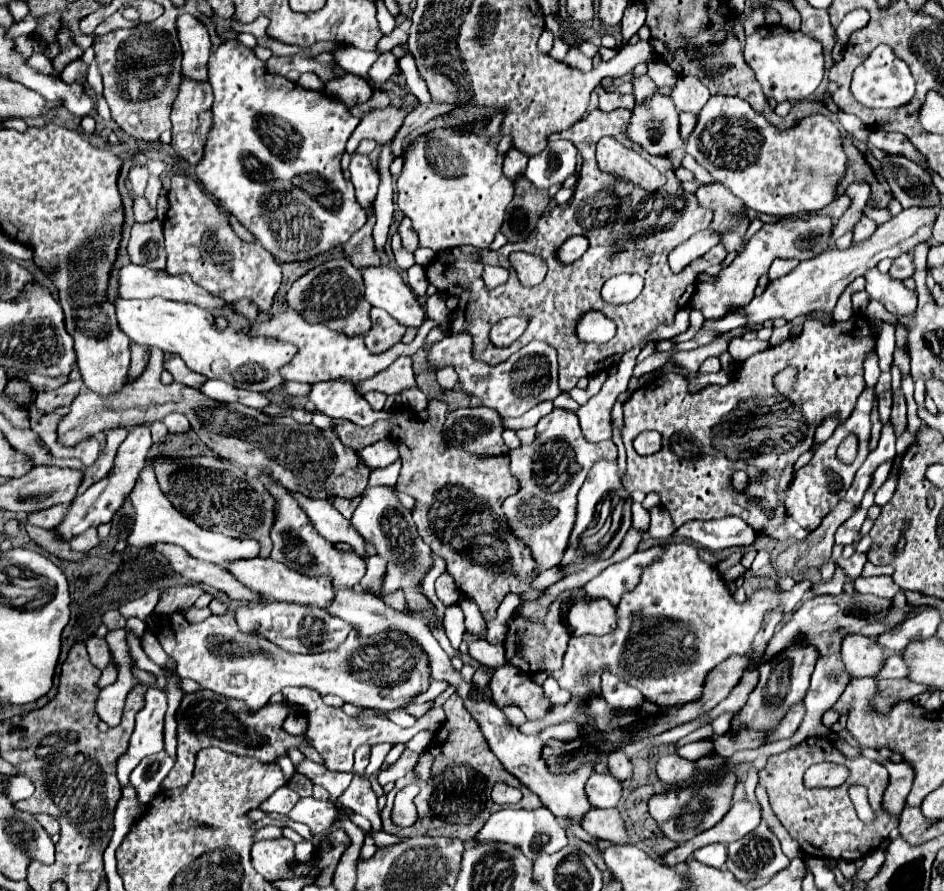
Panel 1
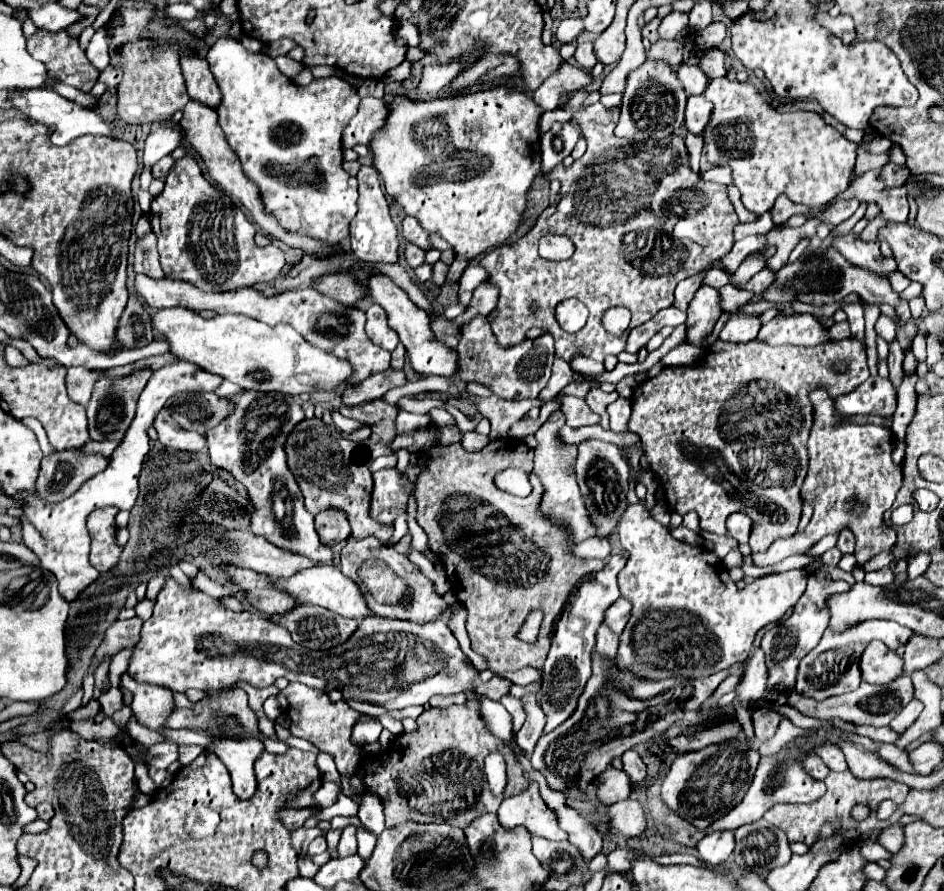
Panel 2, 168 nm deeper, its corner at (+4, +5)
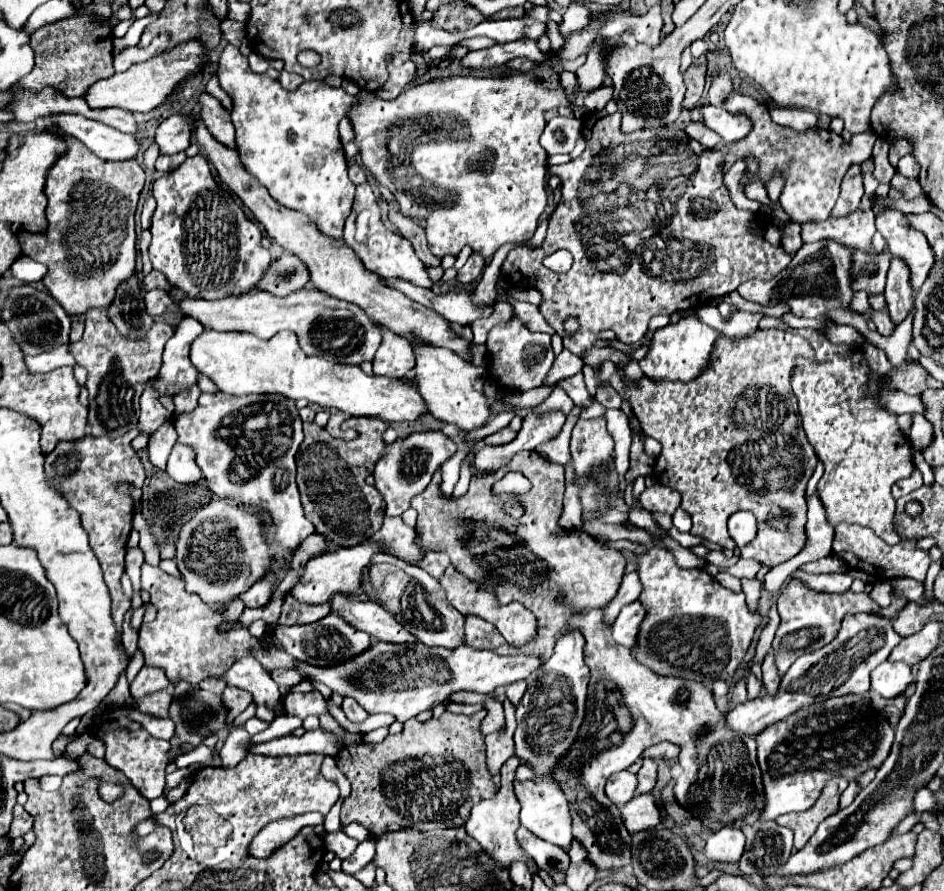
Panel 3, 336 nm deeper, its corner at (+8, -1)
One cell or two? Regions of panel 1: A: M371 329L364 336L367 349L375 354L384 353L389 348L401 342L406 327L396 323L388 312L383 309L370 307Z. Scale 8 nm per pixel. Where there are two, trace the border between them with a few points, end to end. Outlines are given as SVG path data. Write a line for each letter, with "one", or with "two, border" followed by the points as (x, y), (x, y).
A: one

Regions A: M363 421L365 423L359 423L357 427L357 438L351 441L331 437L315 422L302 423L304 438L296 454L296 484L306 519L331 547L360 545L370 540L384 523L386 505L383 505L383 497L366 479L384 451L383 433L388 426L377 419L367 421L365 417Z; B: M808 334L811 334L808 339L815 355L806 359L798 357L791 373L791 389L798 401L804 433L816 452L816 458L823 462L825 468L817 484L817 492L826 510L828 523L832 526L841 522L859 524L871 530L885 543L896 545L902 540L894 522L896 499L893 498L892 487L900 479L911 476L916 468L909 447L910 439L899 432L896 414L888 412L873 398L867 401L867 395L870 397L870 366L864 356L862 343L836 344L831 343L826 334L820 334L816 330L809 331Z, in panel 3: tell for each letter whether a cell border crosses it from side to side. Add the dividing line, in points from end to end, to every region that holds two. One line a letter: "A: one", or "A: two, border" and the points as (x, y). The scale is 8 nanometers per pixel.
A: one
B: one

